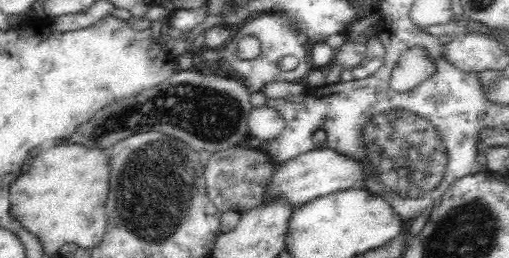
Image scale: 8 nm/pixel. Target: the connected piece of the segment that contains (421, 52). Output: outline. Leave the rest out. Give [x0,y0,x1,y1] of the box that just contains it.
[390,48,436,92]

